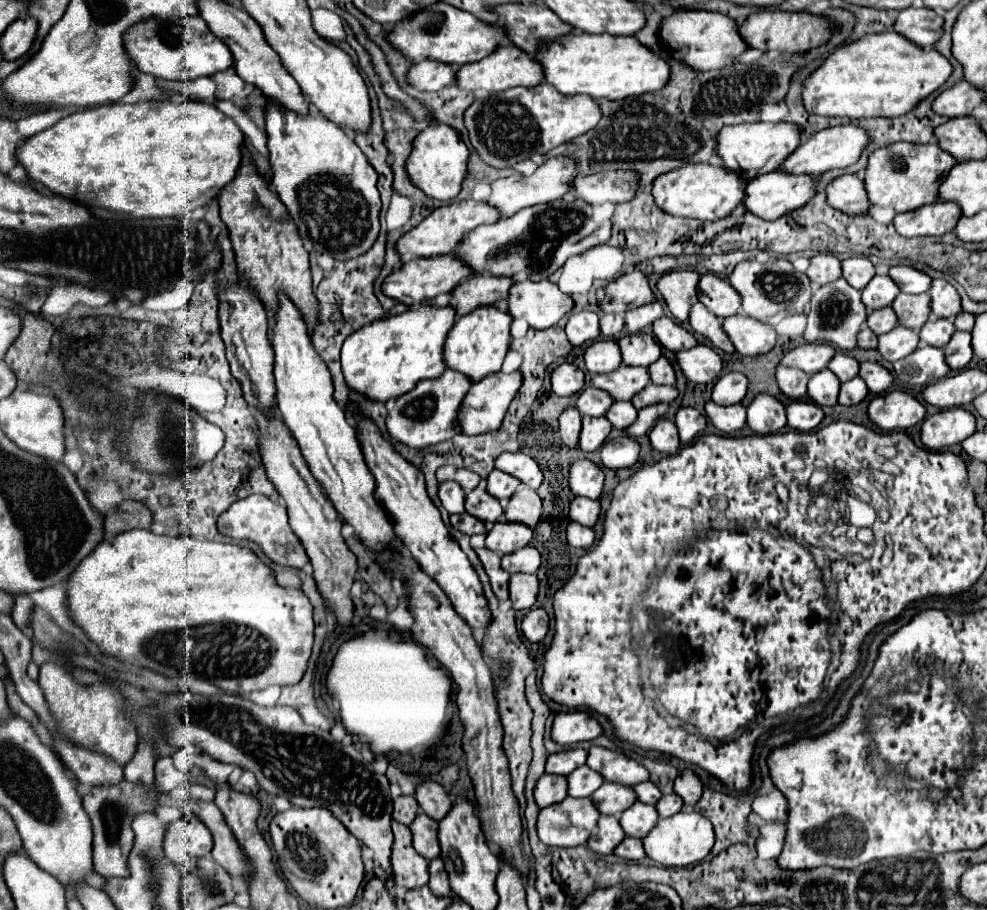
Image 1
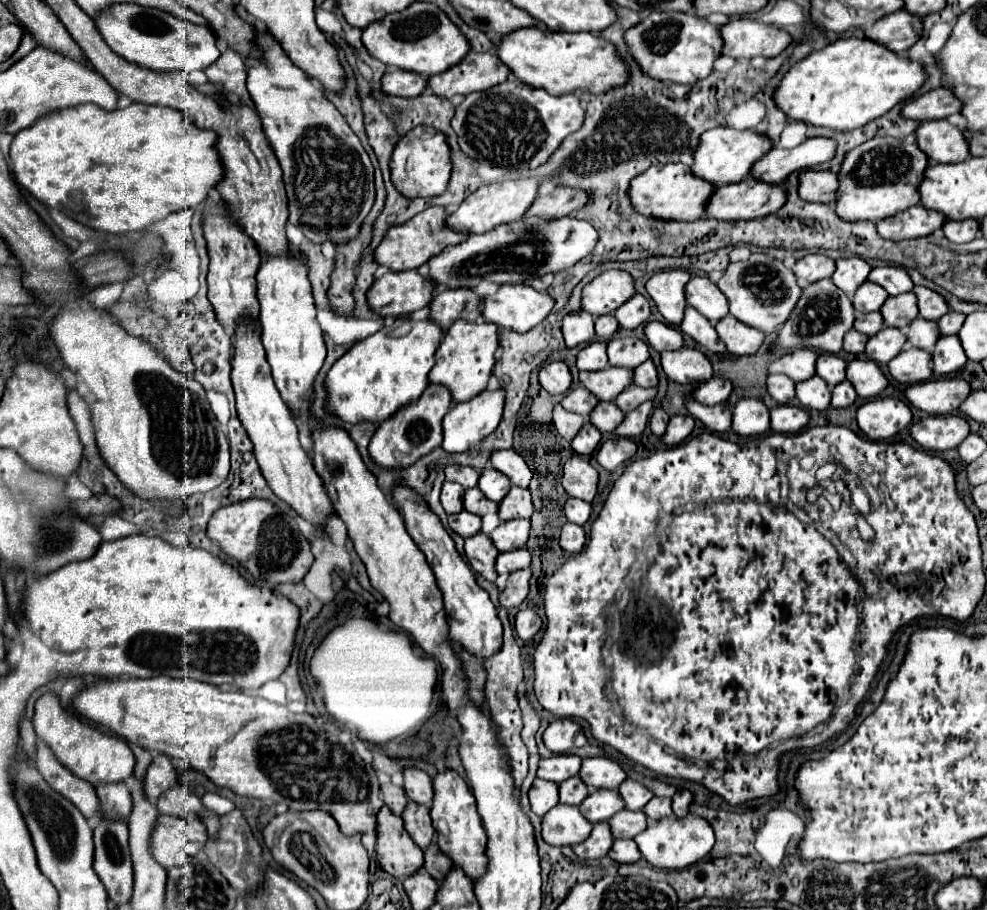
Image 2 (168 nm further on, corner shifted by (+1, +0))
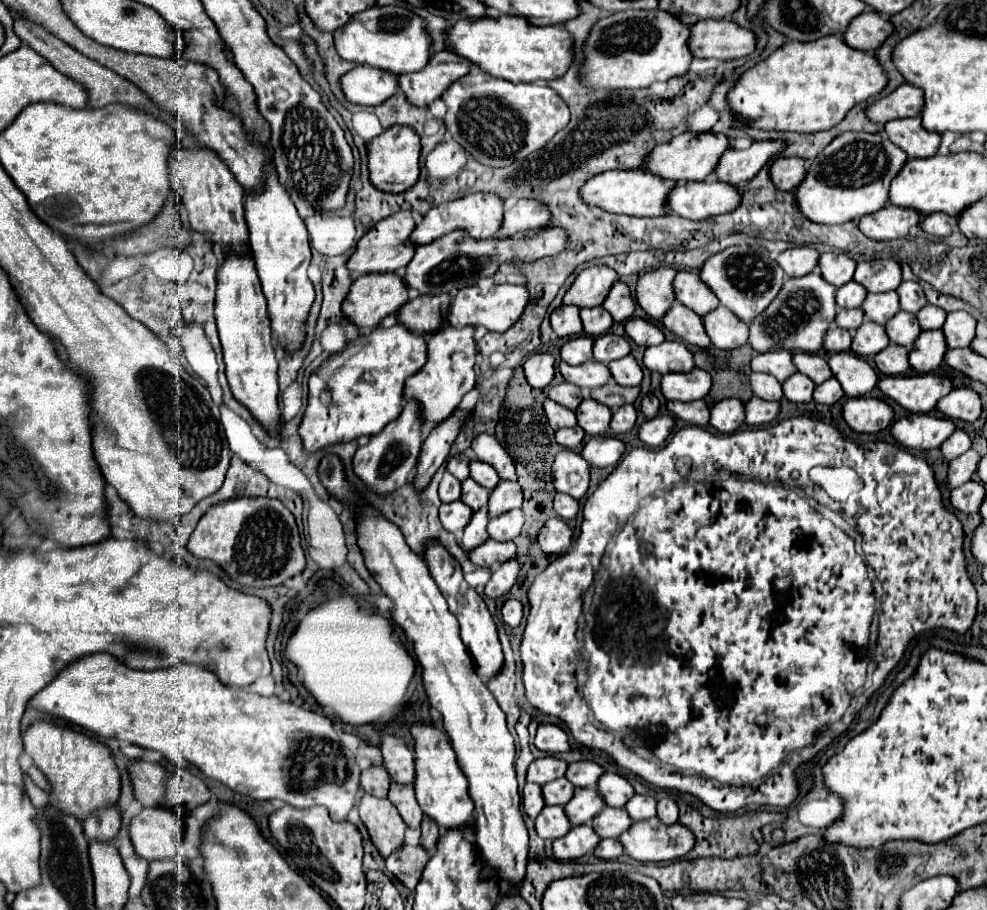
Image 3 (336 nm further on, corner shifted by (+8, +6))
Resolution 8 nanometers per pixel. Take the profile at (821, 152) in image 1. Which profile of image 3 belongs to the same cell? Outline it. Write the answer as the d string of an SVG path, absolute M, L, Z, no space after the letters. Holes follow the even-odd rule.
M776 140L766 142L752 142L748 150L726 150L724 156L720 156L720 164L716 164L714 176L726 184L738 184L754 178L758 170L776 156L784 148L784 144Z

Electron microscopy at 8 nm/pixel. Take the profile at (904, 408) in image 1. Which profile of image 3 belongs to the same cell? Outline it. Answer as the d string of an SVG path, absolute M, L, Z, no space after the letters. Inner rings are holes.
M850 398L842 406L842 418L854 432L876 434L890 426L892 408L878 398Z

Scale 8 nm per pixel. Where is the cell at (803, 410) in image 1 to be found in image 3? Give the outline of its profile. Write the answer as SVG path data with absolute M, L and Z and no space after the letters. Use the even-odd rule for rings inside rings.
M752 396L748 402L744 402L744 412L746 412L746 424L748 426L762 426L762 424L772 422L778 416L780 404Z

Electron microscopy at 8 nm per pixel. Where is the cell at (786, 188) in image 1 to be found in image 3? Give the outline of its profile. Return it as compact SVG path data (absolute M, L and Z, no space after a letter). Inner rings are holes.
M704 180L704 182L694 182L694 184L676 184L672 192L668 194L666 204L670 212L698 222L698 220L708 220L710 216L720 216L720 214L728 214L736 210L740 204L740 194L734 186L724 184L720 180L712 180L712 182Z

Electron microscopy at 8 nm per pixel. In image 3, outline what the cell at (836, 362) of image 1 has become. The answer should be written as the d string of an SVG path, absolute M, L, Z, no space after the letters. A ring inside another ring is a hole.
M796 352L792 358L798 372L808 376L814 384L820 384L828 378L832 378L832 370L826 364L826 358L820 354L808 354L808 352Z

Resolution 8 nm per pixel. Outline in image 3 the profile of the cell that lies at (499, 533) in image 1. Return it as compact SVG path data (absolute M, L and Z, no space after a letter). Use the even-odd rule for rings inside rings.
M512 510L512 512L506 512L498 518L492 518L488 522L488 536L492 540L514 540L518 534L520 534L520 528L522 528L522 510Z

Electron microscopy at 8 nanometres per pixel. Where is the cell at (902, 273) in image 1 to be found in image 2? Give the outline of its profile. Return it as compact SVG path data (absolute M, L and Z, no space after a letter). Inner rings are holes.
M883 266L883 268L873 268L869 274L869 280L883 286L891 296L911 292L913 290L913 280L909 278L907 270L901 266Z

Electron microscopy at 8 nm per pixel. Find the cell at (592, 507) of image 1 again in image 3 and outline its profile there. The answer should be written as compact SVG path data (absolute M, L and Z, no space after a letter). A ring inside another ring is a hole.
M568 494L554 496L554 510L562 520L572 520L578 514L578 502Z

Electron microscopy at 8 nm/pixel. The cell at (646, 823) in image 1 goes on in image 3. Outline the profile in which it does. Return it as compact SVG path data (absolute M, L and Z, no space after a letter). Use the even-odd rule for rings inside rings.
M608 806L600 810L592 820L592 828L600 838L618 838L622 832L630 828L630 824L632 820L628 820L624 808L608 808Z

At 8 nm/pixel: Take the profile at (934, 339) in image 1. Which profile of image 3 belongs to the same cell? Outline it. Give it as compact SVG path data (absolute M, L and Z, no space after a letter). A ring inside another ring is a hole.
M904 310L896 312L888 322L886 322L886 334L890 338L890 342L900 344L900 346L910 346L916 336L922 332L920 326L916 324L916 316L908 314Z

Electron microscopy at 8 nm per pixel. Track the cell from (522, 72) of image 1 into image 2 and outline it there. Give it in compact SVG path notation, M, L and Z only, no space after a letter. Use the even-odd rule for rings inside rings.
M469 52L459 66L429 78L429 90L441 98L461 98L471 92L489 90L509 78L511 70L497 54Z

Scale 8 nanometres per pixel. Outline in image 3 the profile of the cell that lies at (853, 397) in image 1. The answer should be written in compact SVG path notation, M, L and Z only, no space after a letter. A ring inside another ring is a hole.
M828 378L826 382L822 382L820 386L814 388L814 400L818 404L834 404L844 396L840 384L836 378Z

